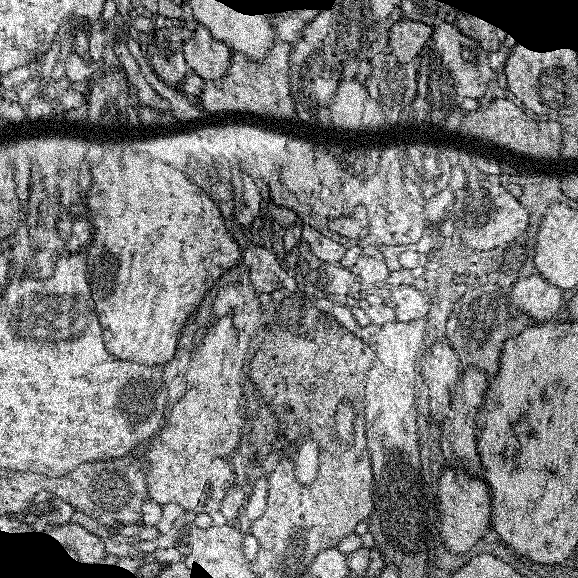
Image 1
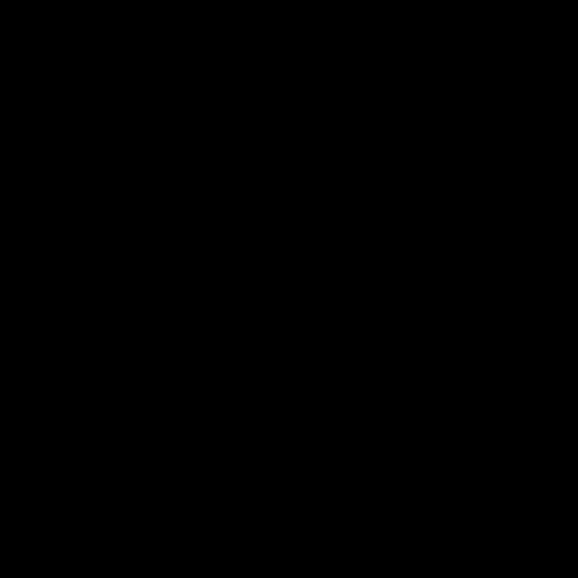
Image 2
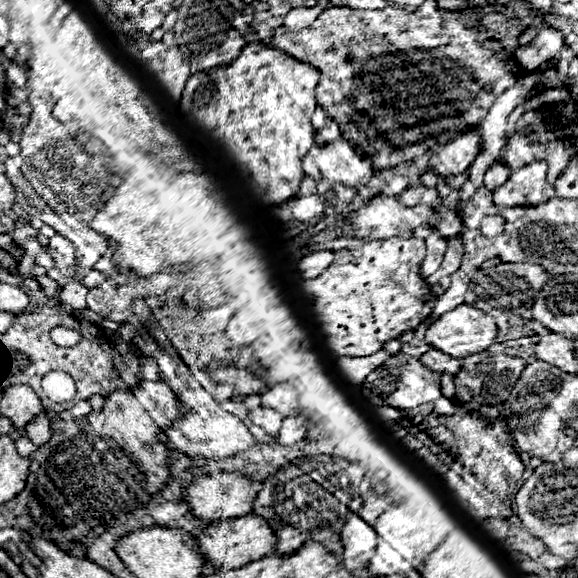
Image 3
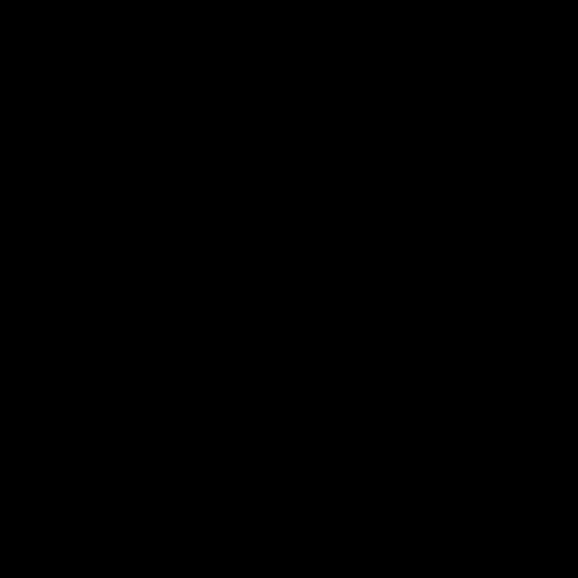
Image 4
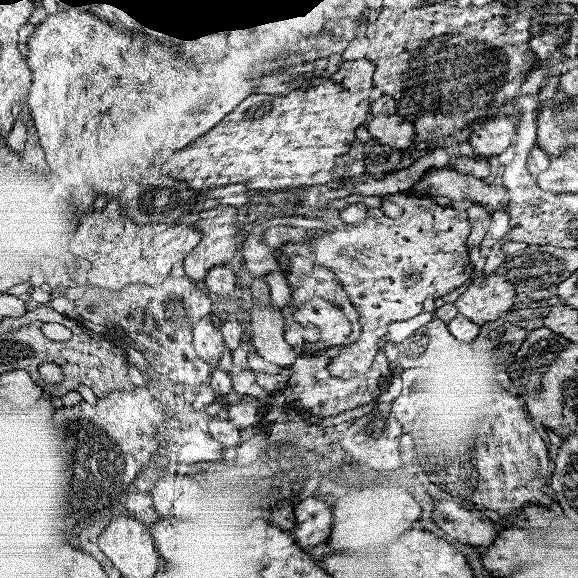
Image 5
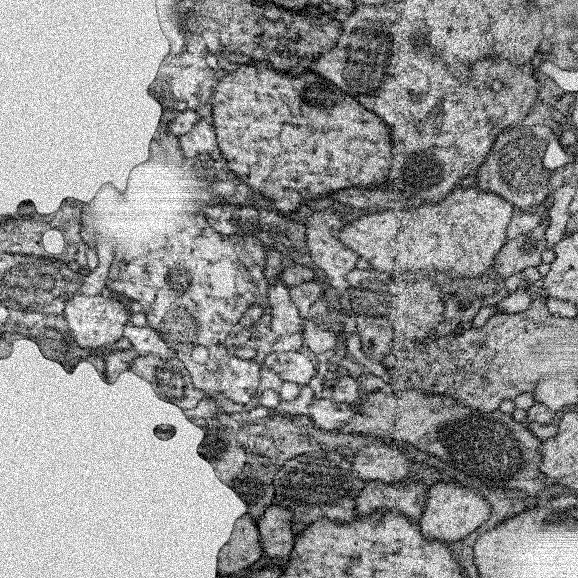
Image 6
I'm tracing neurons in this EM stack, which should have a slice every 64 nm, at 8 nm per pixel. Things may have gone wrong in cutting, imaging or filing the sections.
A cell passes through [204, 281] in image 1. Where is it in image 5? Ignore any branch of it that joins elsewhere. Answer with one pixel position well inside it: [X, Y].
[277, 142]

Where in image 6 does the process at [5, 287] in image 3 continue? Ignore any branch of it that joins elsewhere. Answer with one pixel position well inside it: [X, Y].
[560, 309]

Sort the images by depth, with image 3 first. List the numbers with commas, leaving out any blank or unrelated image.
3, 5, 6, 1

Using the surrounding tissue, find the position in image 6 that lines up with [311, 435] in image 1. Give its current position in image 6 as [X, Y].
[463, 343]

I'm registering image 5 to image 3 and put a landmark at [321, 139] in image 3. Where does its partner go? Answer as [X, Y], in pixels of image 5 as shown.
[374, 113]

